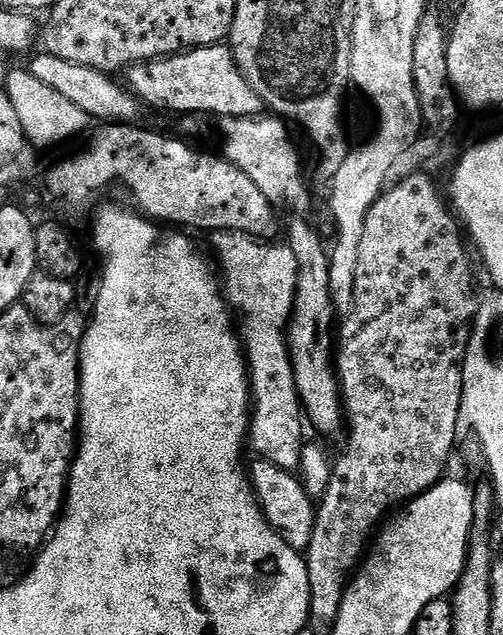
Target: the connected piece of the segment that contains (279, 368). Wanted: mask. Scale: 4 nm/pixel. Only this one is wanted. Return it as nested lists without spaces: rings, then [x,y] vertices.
[[[214,233],[212,239],[218,252],[217,268],[224,282],[224,296],[229,308],[242,316],[240,340],[246,354],[252,398],[249,444],[252,449],[254,445],[261,460],[270,461],[281,469],[297,470],[304,446],[304,410],[287,351],[287,325],[297,289],[296,255],[286,243],[270,245],[274,243],[244,233]]]

